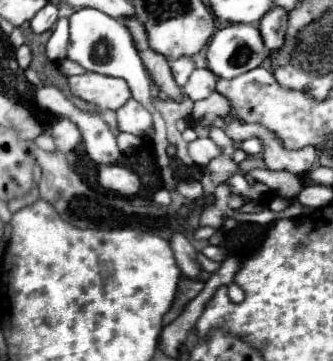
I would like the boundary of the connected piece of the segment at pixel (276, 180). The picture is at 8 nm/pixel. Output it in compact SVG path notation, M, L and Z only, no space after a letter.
M252 170L250 174L254 176L256 182L268 184L268 188L276 188L276 194L282 198L288 198L288 200L292 200L292 196L296 196L302 188L302 178L292 172L286 172L286 170L280 170L280 172Z

